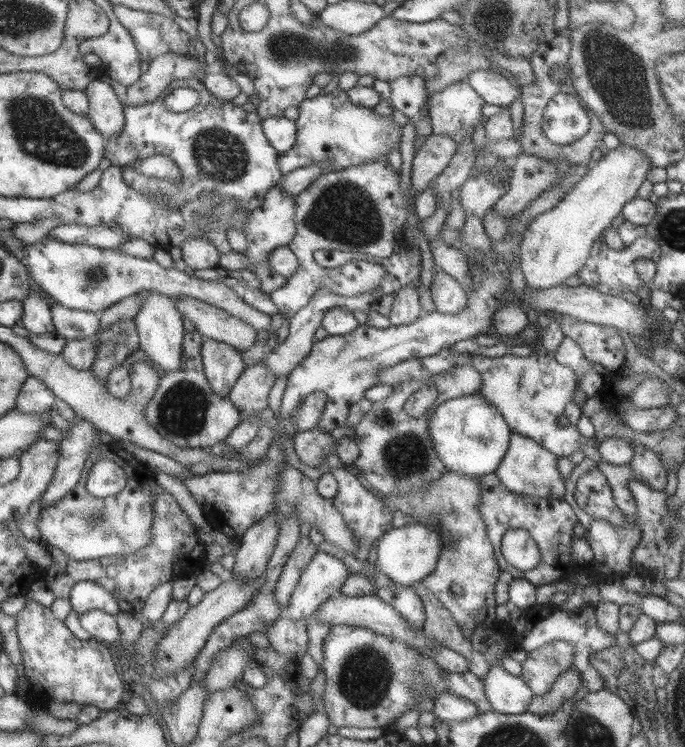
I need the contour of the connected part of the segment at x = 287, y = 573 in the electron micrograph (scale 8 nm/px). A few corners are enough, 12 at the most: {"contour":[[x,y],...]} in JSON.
{"contour":[[308,535],[290,553],[276,582],[285,613],[303,570],[317,552]]}

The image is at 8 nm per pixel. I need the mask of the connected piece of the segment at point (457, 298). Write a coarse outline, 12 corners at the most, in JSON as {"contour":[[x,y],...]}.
{"contour":[[436,267],[430,291],[436,311],[458,314],[468,294]]}

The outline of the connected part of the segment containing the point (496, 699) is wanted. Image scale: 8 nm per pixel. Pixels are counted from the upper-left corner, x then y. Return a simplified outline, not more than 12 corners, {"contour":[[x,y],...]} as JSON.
{"contour":[[502,657],[482,678],[490,707],[523,714],[533,700]]}

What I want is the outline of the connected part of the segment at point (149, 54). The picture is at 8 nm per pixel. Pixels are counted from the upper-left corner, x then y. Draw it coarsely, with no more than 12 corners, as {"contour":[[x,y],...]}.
{"contour":[[114,5],[142,61],[190,54],[190,35],[172,17]]}

